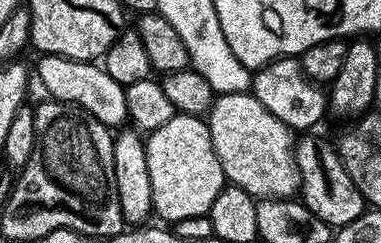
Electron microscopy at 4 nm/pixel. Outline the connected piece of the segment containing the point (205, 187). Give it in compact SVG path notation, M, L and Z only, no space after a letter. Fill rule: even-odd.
M178 113L164 127L149 134L145 138L148 175L151 177L151 203L153 212L162 216L166 223L173 223L180 219L204 217L209 214L212 203L216 203L216 195L224 188L224 178L220 159L212 147L210 126L201 117L189 117L186 113Z

